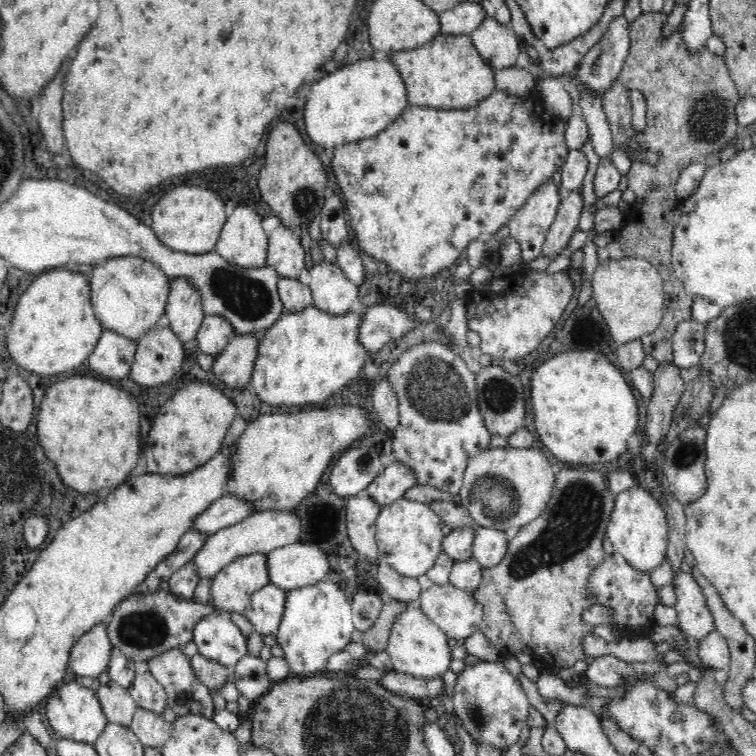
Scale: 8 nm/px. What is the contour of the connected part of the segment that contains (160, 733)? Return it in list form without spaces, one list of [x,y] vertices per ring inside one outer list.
[[[139,708],[128,725],[144,747],[161,748],[169,739],[172,725],[166,722],[162,713]]]

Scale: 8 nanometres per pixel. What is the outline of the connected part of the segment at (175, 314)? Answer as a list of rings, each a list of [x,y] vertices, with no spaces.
[[[175,279],[169,285],[163,322],[184,343],[195,340],[206,314],[197,288],[186,279]]]

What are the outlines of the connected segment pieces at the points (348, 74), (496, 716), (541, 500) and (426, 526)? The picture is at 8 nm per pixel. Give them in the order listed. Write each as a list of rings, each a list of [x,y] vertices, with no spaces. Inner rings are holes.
[[[360,60],[310,86],[304,106],[306,134],[312,144],[334,149],[340,144],[374,137],[408,106],[405,84],[390,60]]]
[[[478,661],[466,665],[458,674],[452,694],[452,714],[462,722],[462,728],[476,744],[486,744],[502,752],[520,738],[521,729],[527,725],[531,705],[518,678],[502,662]]]
[[[510,445],[488,448],[469,460],[463,476],[462,490],[459,493],[461,496],[460,504],[468,509],[470,517],[474,519],[475,526],[501,531],[506,531],[508,528],[521,527],[538,518],[538,515],[550,502],[555,486],[556,471],[557,469],[552,468],[550,465],[550,459],[538,448],[514,448]],[[486,476],[502,476],[502,478],[512,482],[512,486],[516,488],[516,502],[520,502],[518,514],[516,514],[516,506],[510,506],[510,510],[498,510],[498,512],[492,506],[478,506],[480,502],[484,502],[482,500],[482,490],[472,490],[472,488],[474,488],[474,484],[478,480],[482,480]]]
[[[400,497],[389,505],[381,505],[375,522],[375,541],[381,560],[410,578],[426,574],[442,550],[445,537],[442,526],[441,518],[425,503]]]

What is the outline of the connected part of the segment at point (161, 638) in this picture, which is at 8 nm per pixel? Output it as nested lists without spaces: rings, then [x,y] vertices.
[[[158,589],[154,592],[143,593],[120,601],[113,608],[107,625],[107,638],[111,648],[120,652],[133,662],[150,661],[168,650],[181,649],[193,640],[193,626],[206,615],[218,611],[216,606],[208,602],[197,603],[193,598],[179,598],[169,590]]]

